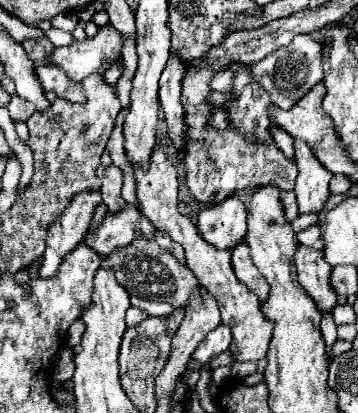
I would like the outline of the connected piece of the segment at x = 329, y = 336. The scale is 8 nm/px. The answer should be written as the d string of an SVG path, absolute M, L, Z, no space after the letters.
M322 313L322 320L320 322L320 330L323 334L324 342L326 345L326 353L330 357L333 344L338 340L337 327L334 323L331 313Z

